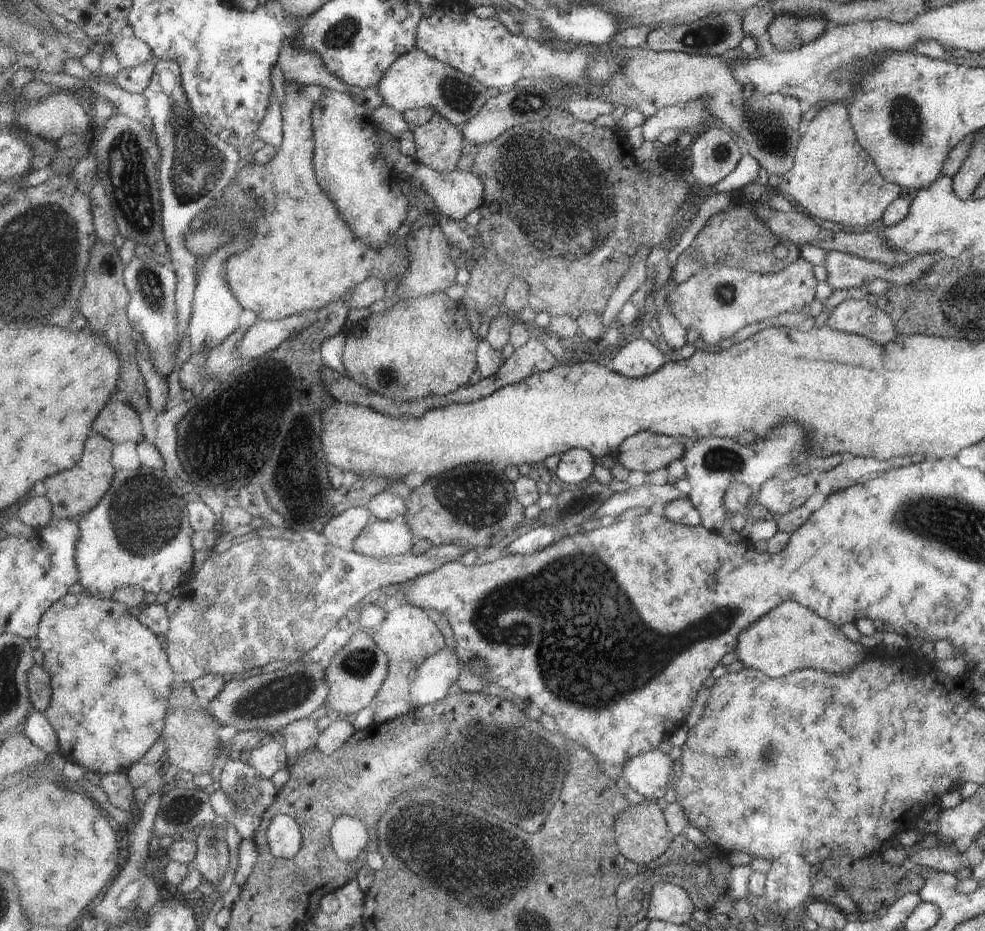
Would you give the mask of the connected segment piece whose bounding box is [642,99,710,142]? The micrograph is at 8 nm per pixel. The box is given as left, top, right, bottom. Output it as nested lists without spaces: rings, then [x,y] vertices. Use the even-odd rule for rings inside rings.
[[[701,99],[661,109],[653,118],[647,119],[643,125],[643,140],[656,142],[667,129],[677,129],[683,134],[689,133],[693,130],[693,126],[703,124],[709,115]]]

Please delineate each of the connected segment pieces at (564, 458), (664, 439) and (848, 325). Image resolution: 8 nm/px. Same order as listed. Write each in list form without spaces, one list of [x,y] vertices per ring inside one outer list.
[[[571,449],[560,455],[555,477],[563,485],[580,485],[593,479],[595,457],[587,449]]]
[[[643,431],[624,440],[617,460],[629,471],[655,472],[659,468],[667,468],[671,460],[680,460],[690,444],[691,441],[685,437]]]
[[[848,299],[835,305],[827,316],[826,325],[833,330],[867,337],[884,345],[896,340],[896,332],[889,317],[865,299]]]

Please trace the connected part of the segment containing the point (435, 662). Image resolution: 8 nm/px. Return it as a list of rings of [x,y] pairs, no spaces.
[[[448,646],[430,656],[413,678],[413,704],[422,707],[443,700],[450,694],[451,686],[457,684],[461,673],[462,660]]]

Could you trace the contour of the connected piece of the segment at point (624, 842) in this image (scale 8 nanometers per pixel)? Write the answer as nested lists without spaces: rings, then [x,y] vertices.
[[[646,800],[643,804],[633,805],[617,820],[615,826],[616,843],[623,856],[638,865],[646,865],[661,858],[675,842],[665,812],[656,801]]]

